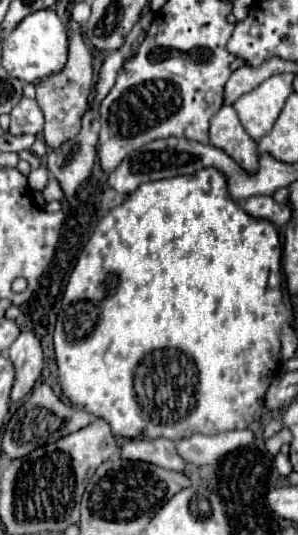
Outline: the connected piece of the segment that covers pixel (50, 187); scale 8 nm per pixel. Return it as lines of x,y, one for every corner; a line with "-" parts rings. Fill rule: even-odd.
48,180
46,188
42,190
42,198
46,202
52,202
52,200
62,200
62,192
60,192
60,184
56,184
56,180

